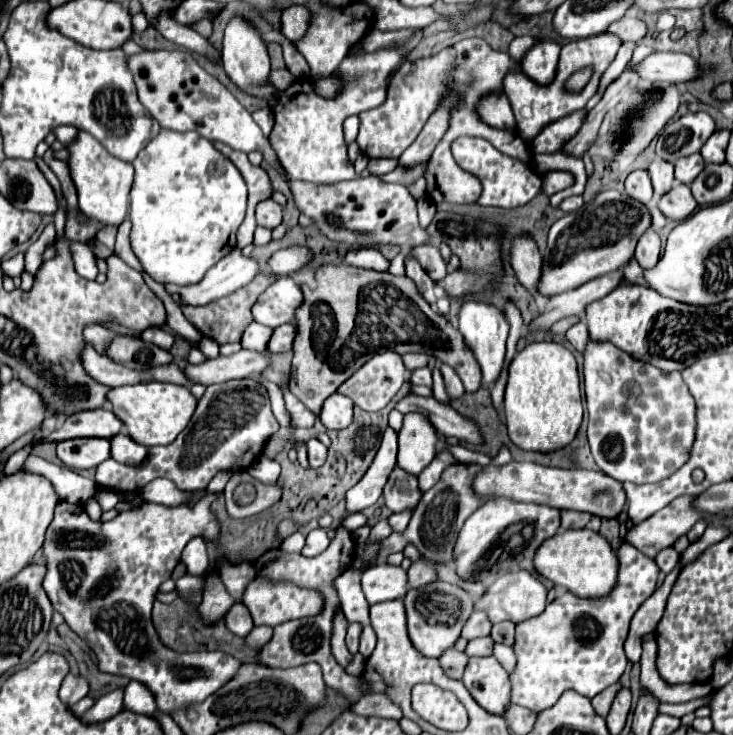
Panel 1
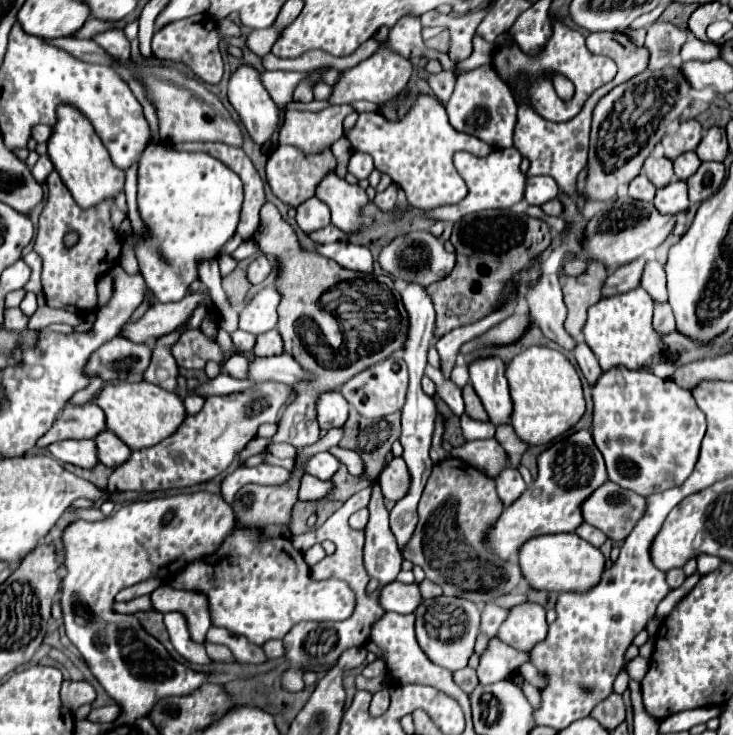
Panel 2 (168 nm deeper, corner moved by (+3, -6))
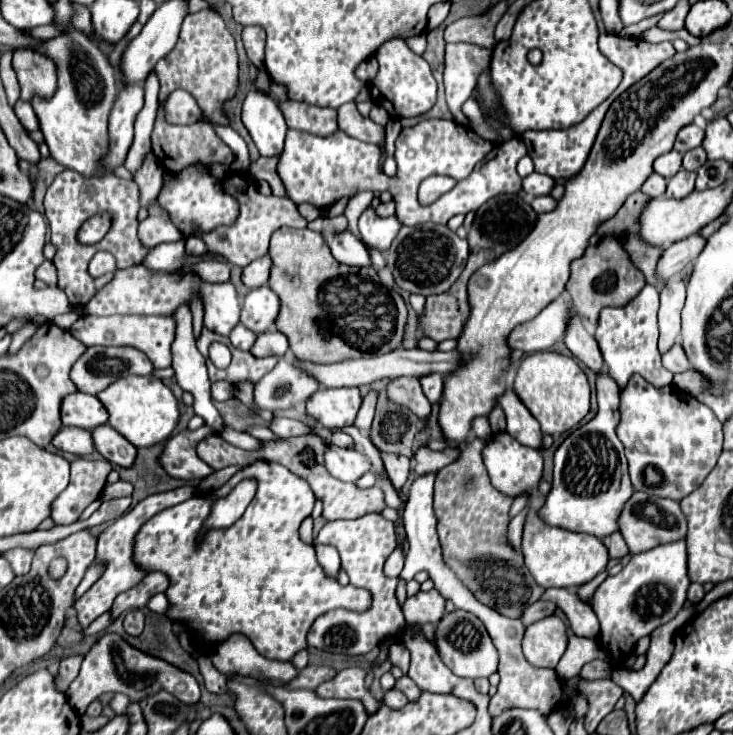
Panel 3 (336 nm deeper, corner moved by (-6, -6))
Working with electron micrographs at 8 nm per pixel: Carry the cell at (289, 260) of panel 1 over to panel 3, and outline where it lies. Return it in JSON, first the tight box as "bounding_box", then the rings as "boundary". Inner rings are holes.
{"bounding_box":[243,255,271,289],"boundary":[[[265,255],[261,259],[255,259],[253,263],[249,263],[245,269],[243,269],[243,283],[249,287],[249,289],[255,289],[255,287],[263,287],[267,285],[269,281],[269,271],[271,271],[271,257]]]}

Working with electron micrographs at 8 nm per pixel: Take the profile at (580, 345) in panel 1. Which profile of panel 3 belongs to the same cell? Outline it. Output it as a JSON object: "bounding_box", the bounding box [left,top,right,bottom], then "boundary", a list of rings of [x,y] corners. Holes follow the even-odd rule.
{"bounding_box":[537,371,633,539],"boundary":[[[605,371],[595,375],[599,411],[587,425],[575,429],[555,451],[551,491],[537,515],[547,525],[575,533],[587,533],[601,539],[613,531],[619,531],[617,517],[623,503],[631,497],[633,487],[627,473],[623,445],[615,435],[615,427],[619,423],[619,385]]]}

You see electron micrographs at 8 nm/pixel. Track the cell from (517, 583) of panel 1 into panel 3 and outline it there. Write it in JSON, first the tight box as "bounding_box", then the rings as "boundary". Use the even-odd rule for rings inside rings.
{"bounding_box":[523,615,567,667],"boundary":[[[557,615],[525,627],[523,655],[535,667],[555,667],[567,647],[567,627]]]}

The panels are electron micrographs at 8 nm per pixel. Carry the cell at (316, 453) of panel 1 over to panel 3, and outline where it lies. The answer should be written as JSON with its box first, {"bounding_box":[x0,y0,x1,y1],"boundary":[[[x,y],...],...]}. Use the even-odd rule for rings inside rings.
{"bounding_box":[325,445,371,481],"boundary":[[[329,445],[325,455],[325,467],[331,477],[339,481],[357,481],[363,473],[371,471],[369,459],[355,449],[341,449]]]}

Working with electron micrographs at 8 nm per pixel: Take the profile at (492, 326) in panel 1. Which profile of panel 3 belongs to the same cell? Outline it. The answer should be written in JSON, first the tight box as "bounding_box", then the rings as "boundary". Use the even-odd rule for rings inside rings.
{"bounding_box":[497,387,543,449],"boundary":[[[507,387],[503,391],[503,395],[497,397],[497,403],[501,405],[501,409],[505,411],[505,417],[507,417],[507,433],[511,437],[515,437],[519,443],[533,447],[533,449],[539,449],[541,437],[543,437],[539,423],[527,411],[523,401],[517,399],[515,391],[511,387]]]}

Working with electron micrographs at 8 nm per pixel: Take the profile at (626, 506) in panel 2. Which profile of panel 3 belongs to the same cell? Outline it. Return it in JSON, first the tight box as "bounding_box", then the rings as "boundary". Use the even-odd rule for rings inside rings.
{"bounding_box":[619,491,687,553],"boundary":[[[635,491],[631,495],[631,499],[623,505],[623,511],[619,515],[619,531],[621,531],[631,553],[643,553],[655,545],[685,539],[687,521],[683,517],[677,501],[653,497],[653,495],[647,495],[643,491]]]}

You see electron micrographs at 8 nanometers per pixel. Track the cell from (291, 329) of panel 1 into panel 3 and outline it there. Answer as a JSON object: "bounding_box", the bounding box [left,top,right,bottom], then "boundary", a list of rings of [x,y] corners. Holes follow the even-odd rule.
{"bounding_box":[251,329,289,357],"boundary":[[[271,329],[267,333],[261,333],[255,341],[255,345],[251,347],[251,353],[255,357],[267,357],[267,355],[285,355],[289,349],[289,341],[283,333],[279,333],[277,329]]]}

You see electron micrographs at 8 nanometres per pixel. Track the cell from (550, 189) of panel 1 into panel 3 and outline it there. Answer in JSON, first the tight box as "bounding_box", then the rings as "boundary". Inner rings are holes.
{"bounding_box":[523,173,555,197],"boundary":[[[531,173],[529,177],[523,179],[523,191],[527,195],[539,197],[539,195],[549,195],[555,187],[555,179],[551,179],[549,175],[541,175],[541,173]]]}

